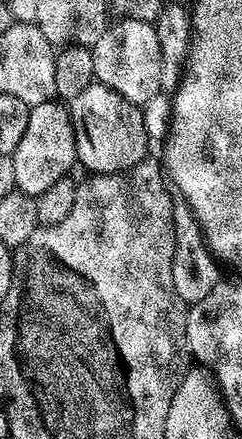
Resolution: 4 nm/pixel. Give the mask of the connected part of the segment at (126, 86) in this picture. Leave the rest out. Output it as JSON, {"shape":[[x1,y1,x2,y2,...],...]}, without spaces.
{"shape":[[129,17,115,21,107,26,104,36,96,40,90,55,95,79,135,106,145,107,145,102,163,93,160,84,160,40,156,40,153,22,132,20]]}

